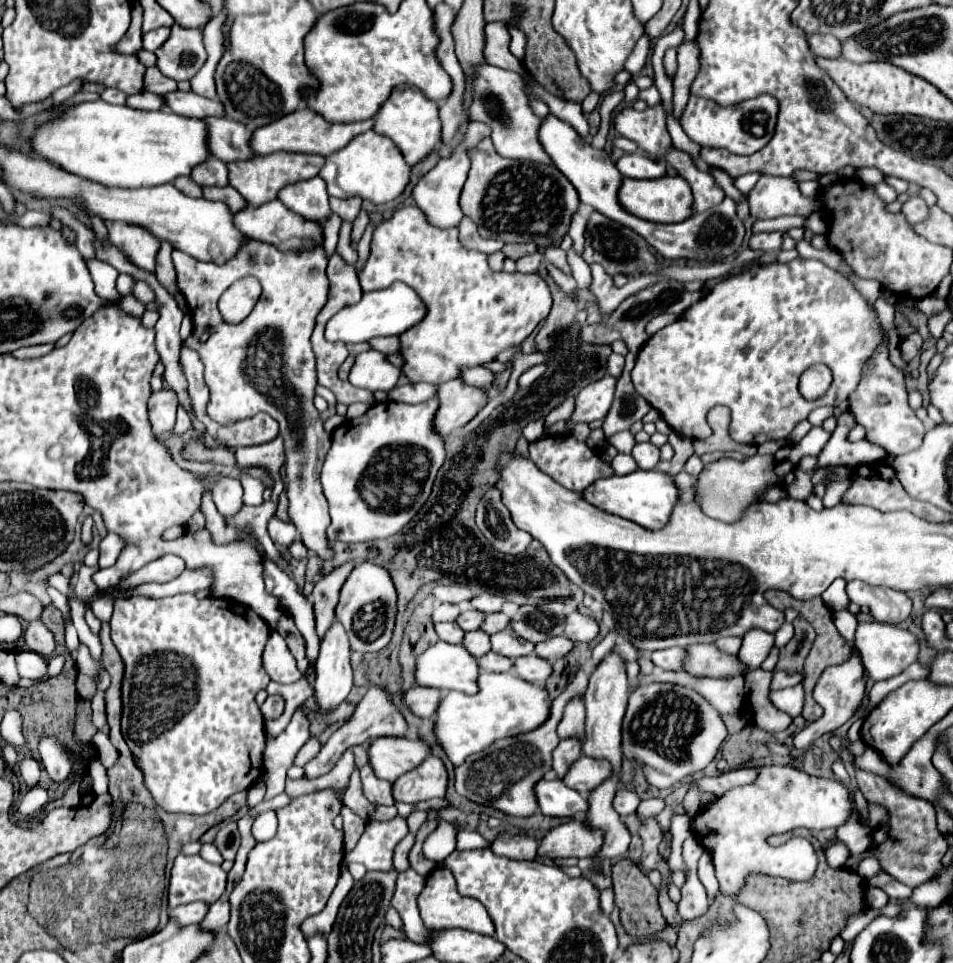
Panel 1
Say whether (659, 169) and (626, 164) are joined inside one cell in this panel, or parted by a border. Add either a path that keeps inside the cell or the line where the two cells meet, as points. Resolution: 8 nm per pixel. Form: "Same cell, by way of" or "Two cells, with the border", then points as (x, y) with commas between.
Same cell, by way of (648, 164), (631, 171)

